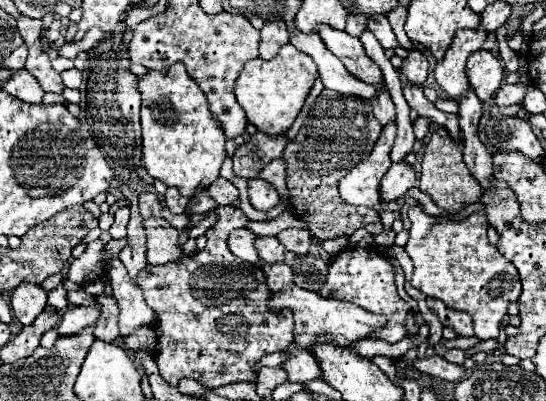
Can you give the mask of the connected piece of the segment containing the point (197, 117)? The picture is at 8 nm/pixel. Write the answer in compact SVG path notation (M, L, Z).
M175 63L165 73L147 71L143 77L137 77L137 85L143 99L141 105L143 161L145 161L143 167L153 179L159 179L169 187L179 187L179 191L191 199L199 185L211 185L219 177L219 169L225 159L225 133L221 133L221 125L213 121L207 97L201 93L193 77L189 77L185 65Z

